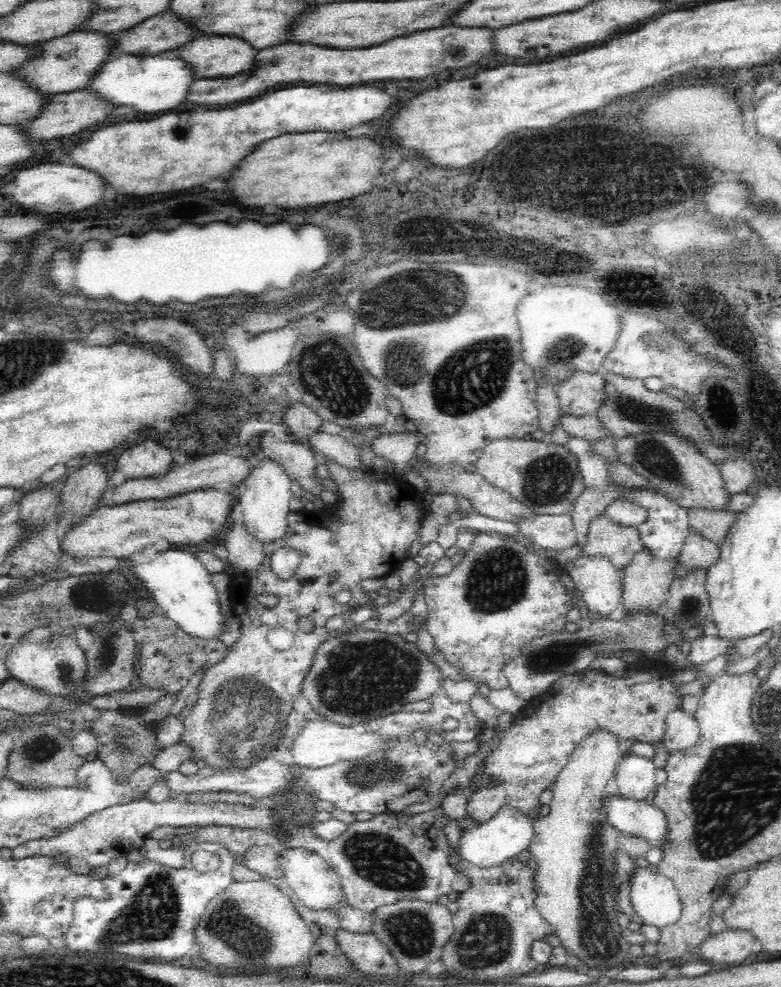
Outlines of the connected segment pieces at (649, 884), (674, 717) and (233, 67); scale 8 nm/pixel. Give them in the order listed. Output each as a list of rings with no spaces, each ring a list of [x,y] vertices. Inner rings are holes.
[[[644,867],[638,869],[634,877],[630,898],[635,912],[640,915],[641,924],[662,928],[678,922],[682,914],[682,901],[671,878],[663,876],[655,870]]]
[[[683,710],[670,713],[660,745],[666,752],[691,749],[700,737],[699,723]]]
[[[202,35],[195,36],[190,42],[178,46],[178,48],[171,49],[165,54],[182,62],[182,65],[190,71],[192,80],[200,80],[222,78],[222,76],[238,74],[238,72],[242,72],[242,70],[246,70],[247,72],[248,68],[250,68],[250,62],[252,62],[252,56],[256,54],[256,50],[252,50],[250,46],[244,44],[244,41],[236,37]]]

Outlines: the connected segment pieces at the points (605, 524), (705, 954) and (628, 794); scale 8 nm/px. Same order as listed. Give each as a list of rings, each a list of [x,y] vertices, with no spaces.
[[[602,512],[588,524],[584,553],[590,556],[605,554],[621,570],[642,546],[641,534],[636,526],[620,524],[607,512]]]
[[[727,928],[718,934],[711,934],[701,945],[701,956],[714,964],[740,964],[754,948],[756,936],[745,928]]]
[[[633,752],[625,753],[616,767],[615,776],[624,799],[642,802],[649,801],[657,788],[655,781],[656,767],[652,760],[646,759]]]

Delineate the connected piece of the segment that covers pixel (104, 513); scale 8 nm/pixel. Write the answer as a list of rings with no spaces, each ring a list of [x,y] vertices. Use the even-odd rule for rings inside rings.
[[[216,489],[190,491],[166,500],[143,500],[121,505],[112,505],[98,507],[90,514],[86,514],[72,523],[68,530],[64,530],[62,538],[58,539],[58,554],[60,558],[66,556],[72,558],[74,562],[79,560],[90,560],[96,556],[104,558],[126,559],[134,552],[144,550],[148,544],[154,544],[160,539],[168,540],[173,544],[196,544],[202,540],[215,538],[223,529],[229,514],[231,505],[231,496],[228,493],[217,491]]]

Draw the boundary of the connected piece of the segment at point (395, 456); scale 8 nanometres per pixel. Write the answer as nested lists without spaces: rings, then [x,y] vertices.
[[[414,430],[414,432],[394,432],[377,436],[373,442],[373,452],[382,456],[384,460],[394,463],[398,472],[403,472],[406,464],[416,455],[420,432],[421,430]]]

